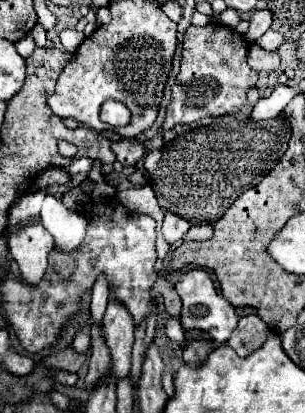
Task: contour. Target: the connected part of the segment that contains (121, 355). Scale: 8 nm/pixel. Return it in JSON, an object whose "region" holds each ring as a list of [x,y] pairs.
{"region":[[[109,300],[107,312],[101,324],[105,344],[111,352],[113,374],[117,378],[127,378],[131,368],[131,346],[133,346],[133,322],[127,314],[127,308],[117,300]]]}

